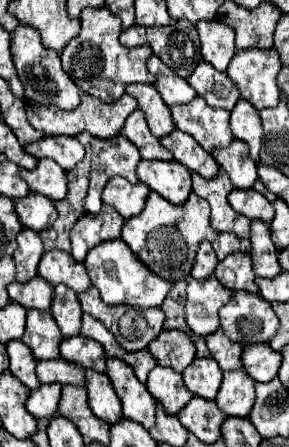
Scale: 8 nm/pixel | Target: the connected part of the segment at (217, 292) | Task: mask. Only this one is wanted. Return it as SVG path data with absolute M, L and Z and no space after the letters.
M216 276L206 280L188 280L186 322L198 336L208 336L220 328L218 310L230 300L232 292L220 284Z

